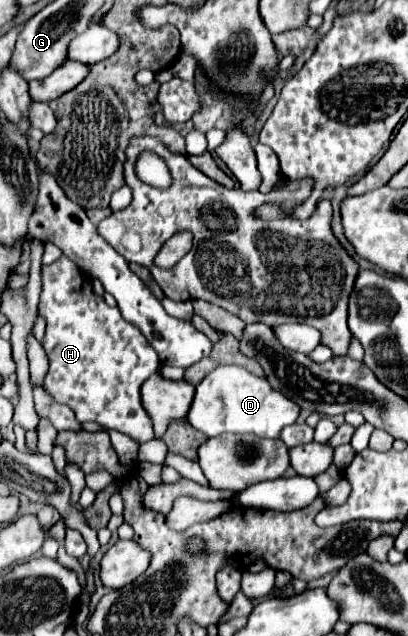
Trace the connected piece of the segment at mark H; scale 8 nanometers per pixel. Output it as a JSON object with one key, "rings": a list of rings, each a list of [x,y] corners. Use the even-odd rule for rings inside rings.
{"rings":[[[61,256],[57,262],[49,266],[41,266],[41,278],[43,278],[43,290],[39,298],[39,314],[47,322],[45,332],[45,352],[49,358],[49,372],[45,380],[45,390],[57,398],[59,404],[69,406],[79,422],[97,422],[105,430],[117,430],[127,434],[129,438],[137,440],[139,444],[153,440],[153,424],[147,416],[145,408],[139,400],[139,388],[151,372],[159,368],[157,352],[151,348],[147,338],[143,338],[141,330],[125,320],[119,312],[119,308],[111,308],[105,304],[101,296],[93,292],[91,278],[85,276],[75,262],[71,262],[67,256]]]}

